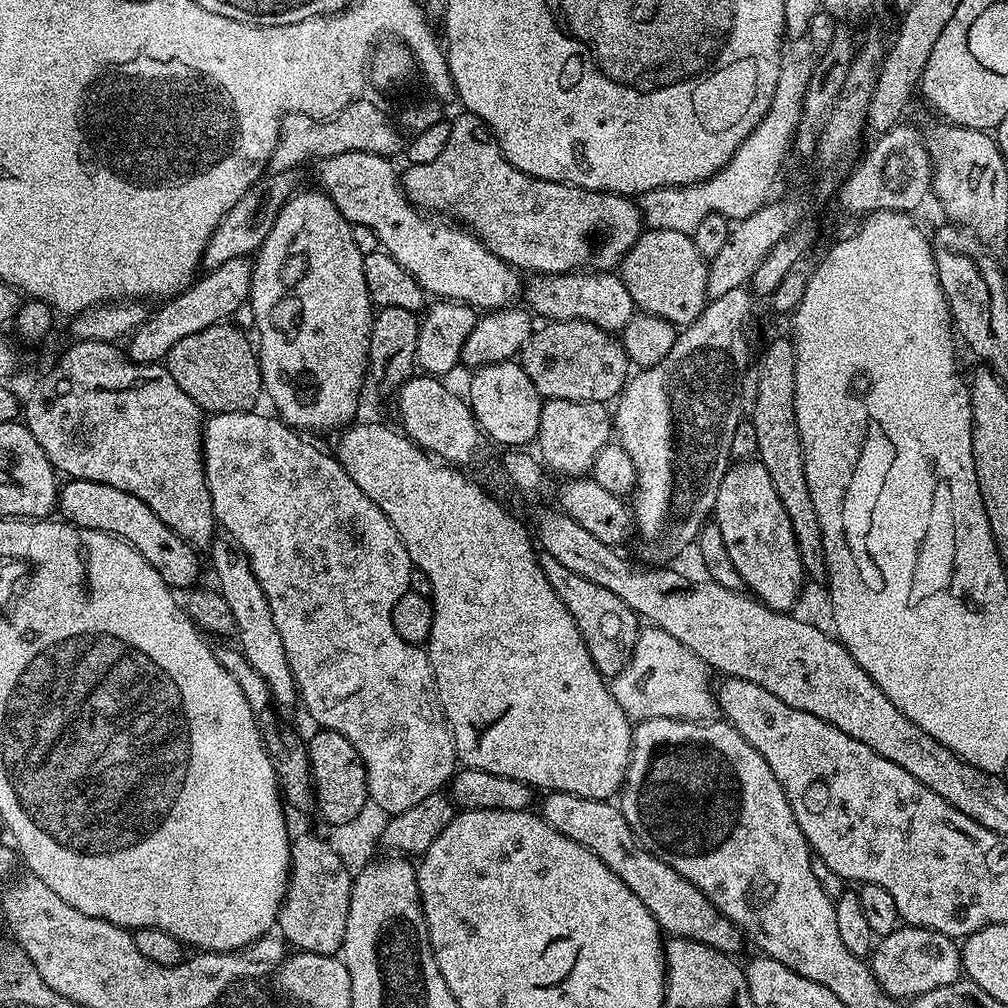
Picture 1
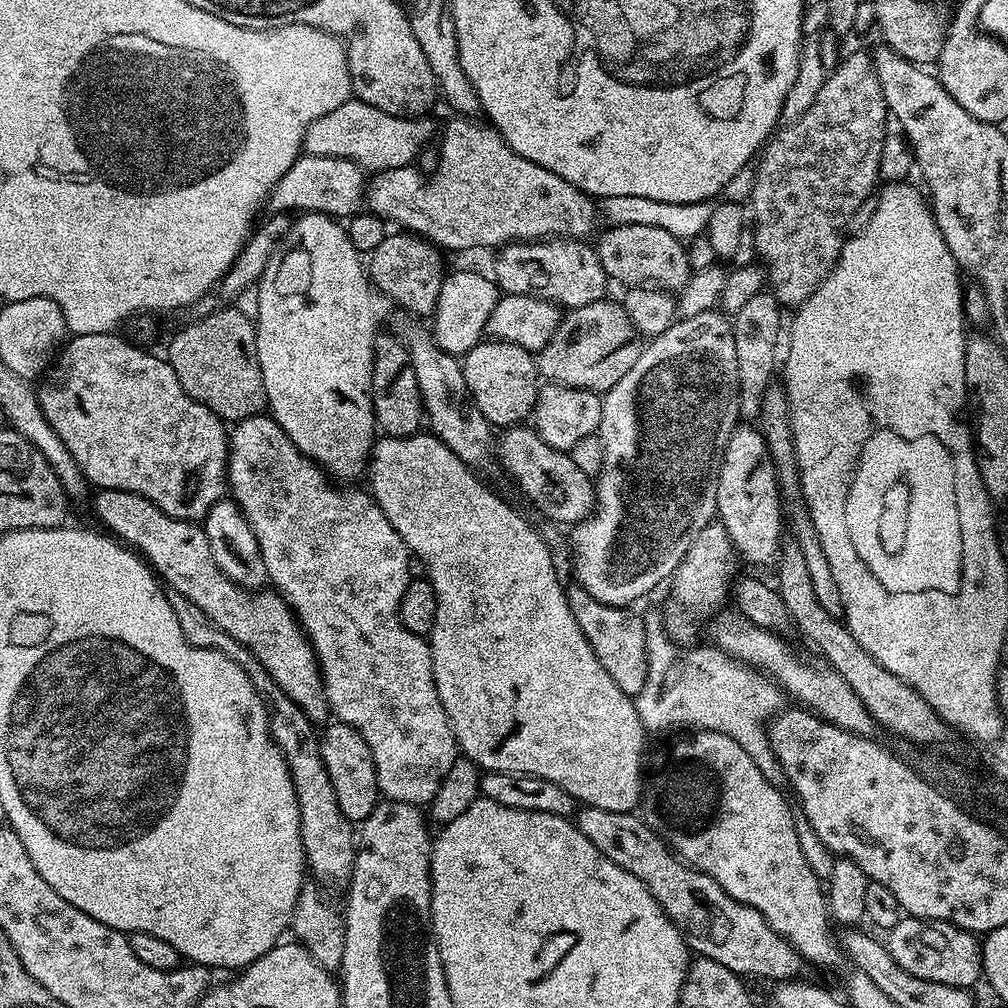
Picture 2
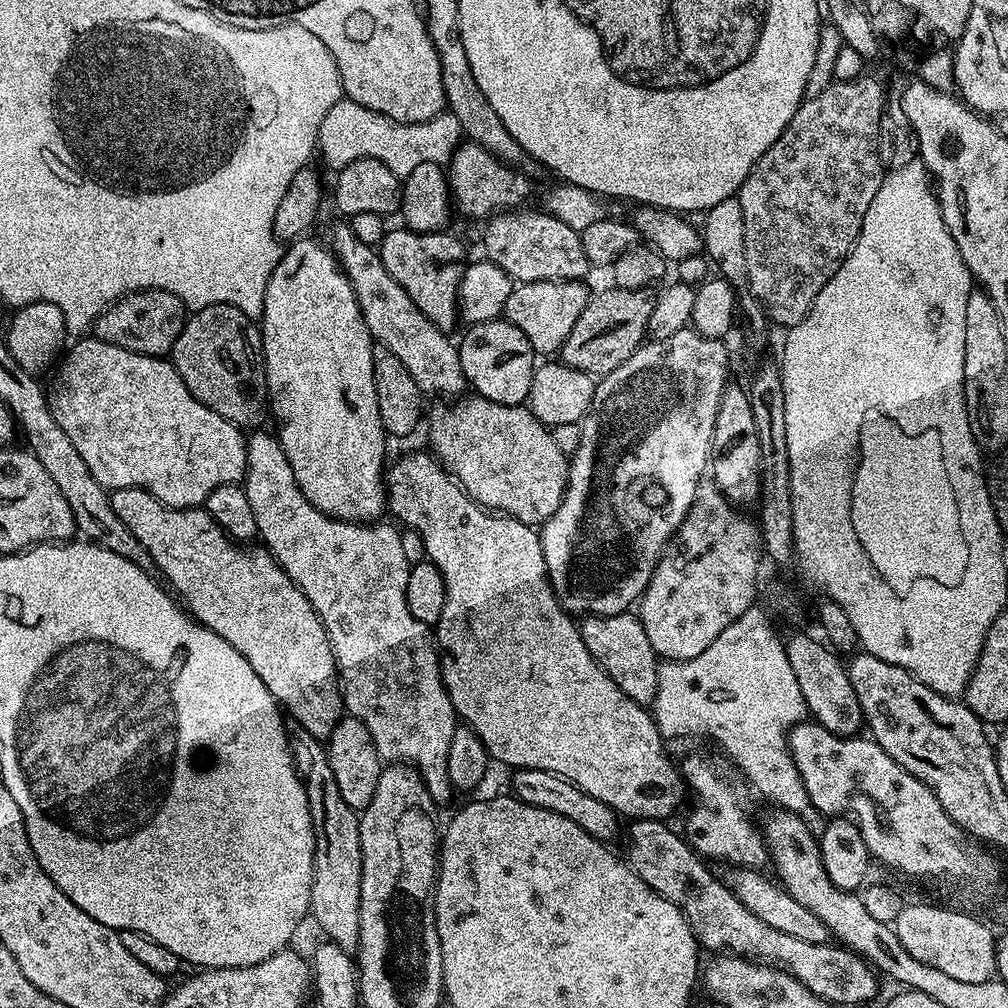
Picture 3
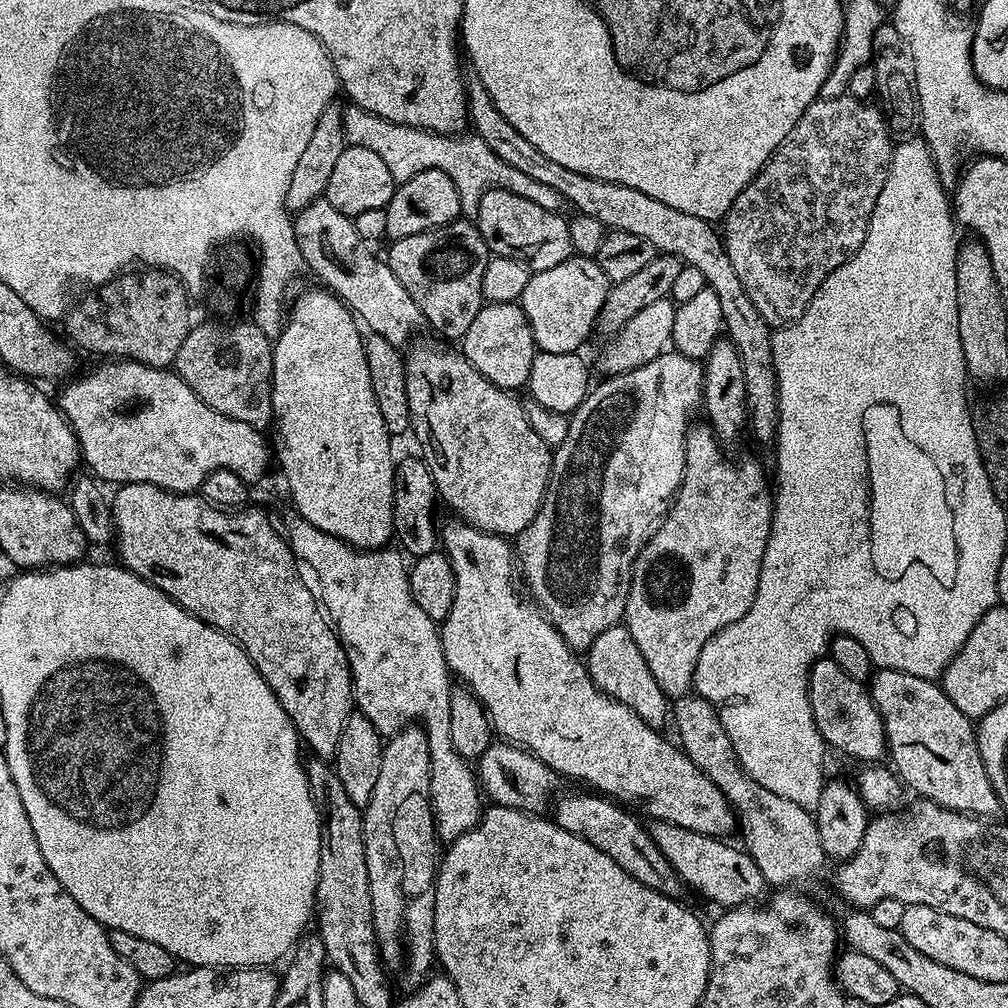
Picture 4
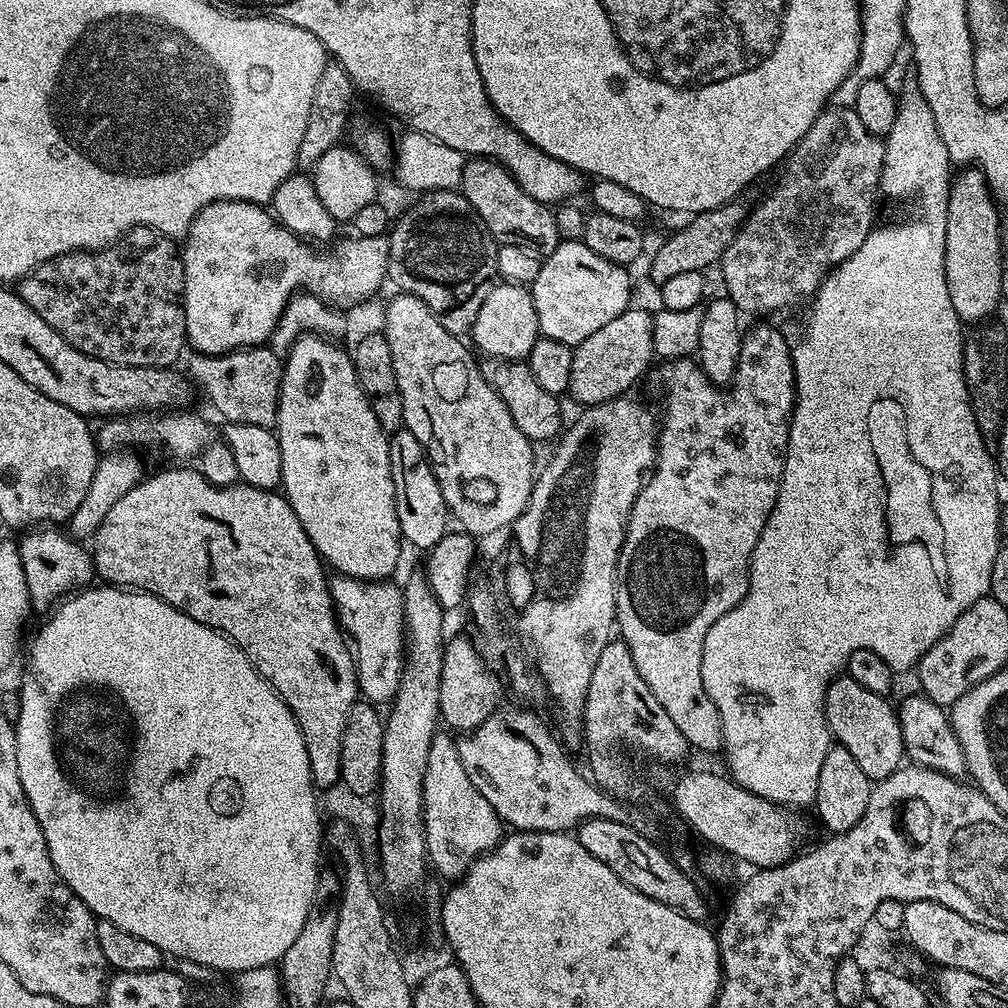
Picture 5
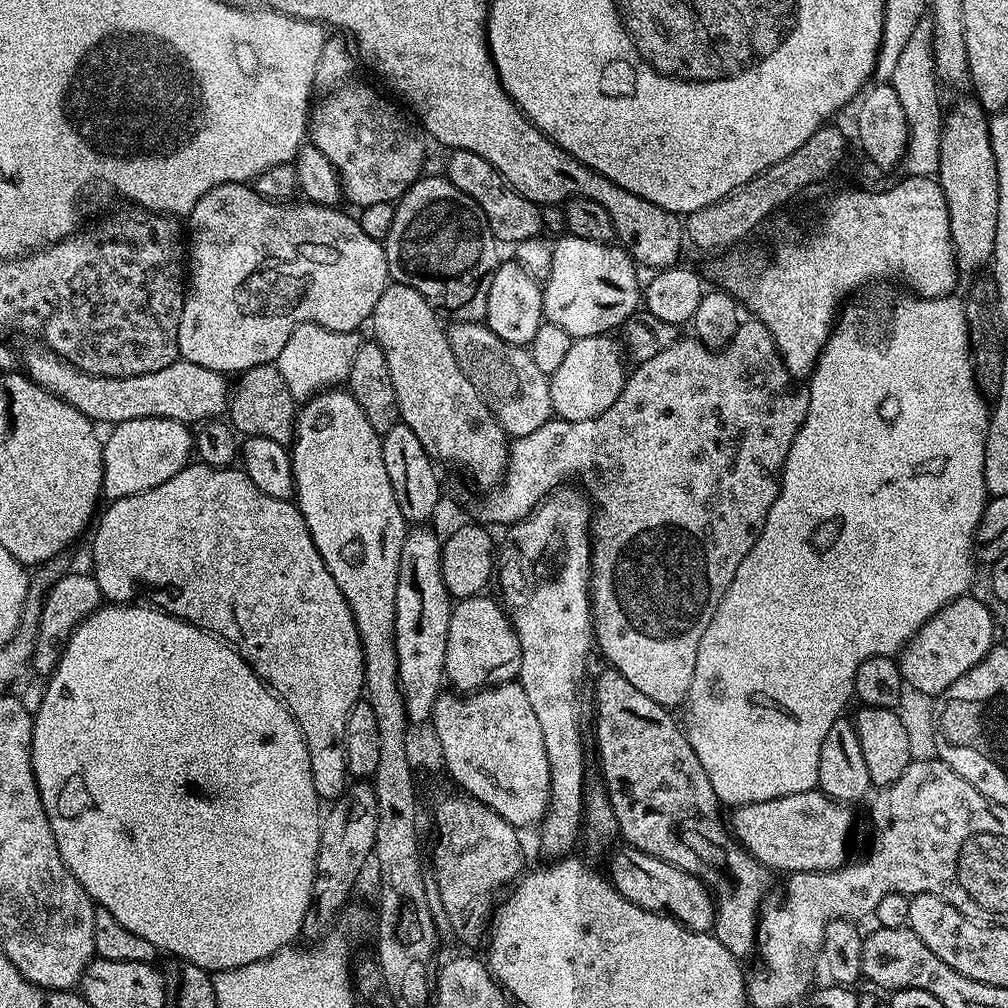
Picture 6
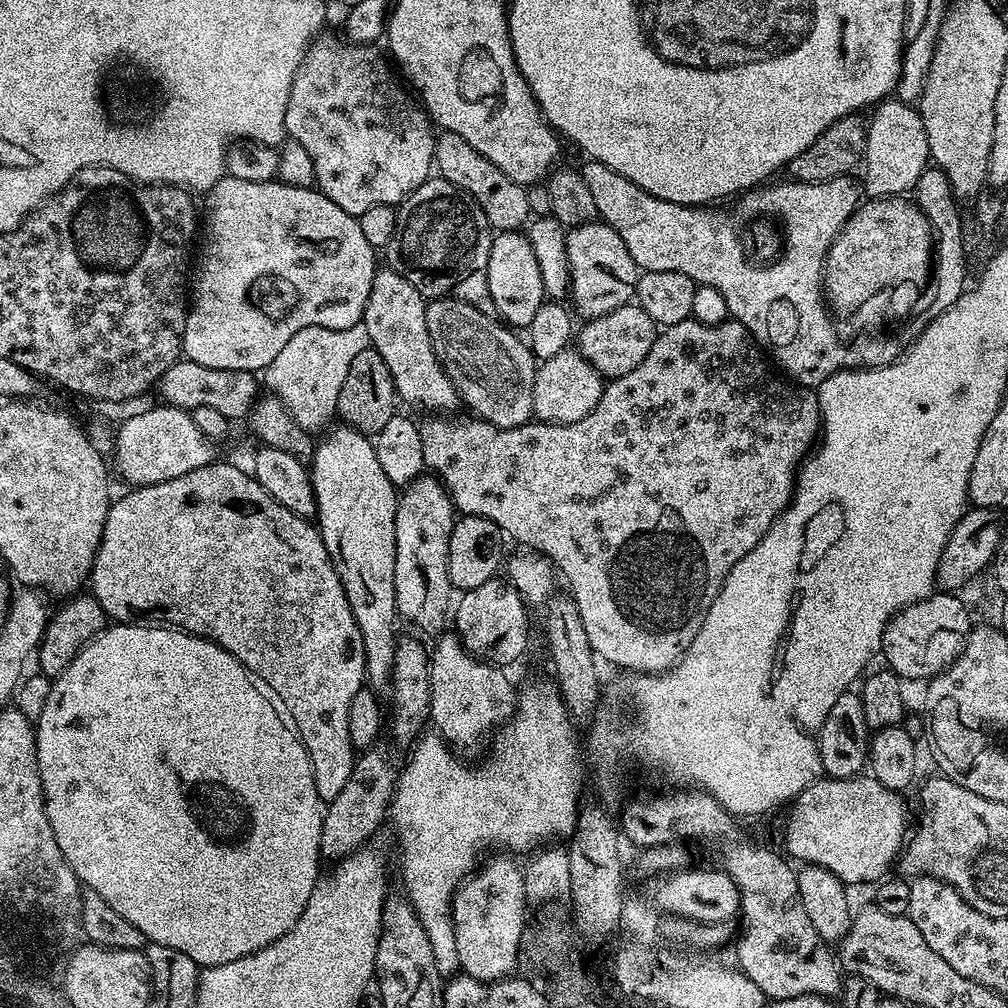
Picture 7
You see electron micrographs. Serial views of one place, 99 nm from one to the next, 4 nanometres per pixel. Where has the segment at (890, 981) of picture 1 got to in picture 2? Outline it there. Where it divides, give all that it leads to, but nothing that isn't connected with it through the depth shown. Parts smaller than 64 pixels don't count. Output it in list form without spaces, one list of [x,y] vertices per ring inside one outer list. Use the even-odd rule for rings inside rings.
[[[904,914],[896,925],[887,929],[886,943],[890,958],[894,958],[906,974],[914,974],[914,978],[926,978],[926,982],[942,982],[946,986],[969,990],[975,989],[976,983],[981,983],[981,941],[973,933],[950,922],[923,920]]]

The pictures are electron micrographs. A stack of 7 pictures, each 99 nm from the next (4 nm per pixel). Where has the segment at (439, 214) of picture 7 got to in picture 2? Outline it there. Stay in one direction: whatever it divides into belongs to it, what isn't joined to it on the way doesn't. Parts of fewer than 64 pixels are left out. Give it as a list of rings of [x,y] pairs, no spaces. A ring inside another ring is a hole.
[[[415,235],[389,236],[380,243],[367,257],[366,271],[368,279],[381,297],[389,296],[400,308],[413,312],[416,316],[431,317],[436,311],[438,294],[442,290],[442,282],[446,275],[441,249],[435,244]]]

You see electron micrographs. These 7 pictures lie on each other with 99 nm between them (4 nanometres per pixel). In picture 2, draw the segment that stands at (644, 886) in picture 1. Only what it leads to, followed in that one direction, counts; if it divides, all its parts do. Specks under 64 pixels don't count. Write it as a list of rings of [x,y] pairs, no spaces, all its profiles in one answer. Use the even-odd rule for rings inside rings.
[[[584,806],[575,813],[574,823],[610,862],[643,882],[697,957],[718,962],[738,977],[757,976],[771,982],[795,981],[806,968],[794,946],[779,936],[758,910],[730,898],[714,878],[685,864],[639,815]]]

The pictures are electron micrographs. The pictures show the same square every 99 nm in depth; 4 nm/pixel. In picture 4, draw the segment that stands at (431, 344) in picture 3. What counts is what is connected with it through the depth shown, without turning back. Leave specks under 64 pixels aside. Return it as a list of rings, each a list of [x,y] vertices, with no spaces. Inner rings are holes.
[[[321,198],[295,213],[294,223],[298,250],[302,250],[307,271],[312,271],[321,280],[317,281],[334,293],[371,335],[386,338],[395,348],[403,349],[420,324],[422,328],[420,308],[406,294],[406,286],[398,282],[387,262],[368,249],[369,241],[358,234],[355,219],[334,210],[328,200]]]

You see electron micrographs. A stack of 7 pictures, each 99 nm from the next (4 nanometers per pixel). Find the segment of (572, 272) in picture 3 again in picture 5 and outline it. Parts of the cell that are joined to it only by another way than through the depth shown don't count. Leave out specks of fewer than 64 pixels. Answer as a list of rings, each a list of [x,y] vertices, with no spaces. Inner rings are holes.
[[[472,158],[462,170],[462,182],[459,191],[474,206],[478,218],[490,230],[497,245],[509,244],[522,246],[529,250],[541,250],[550,253],[560,244],[560,235],[556,225],[556,213],[551,207],[526,194],[522,186],[500,164],[491,158]]]

